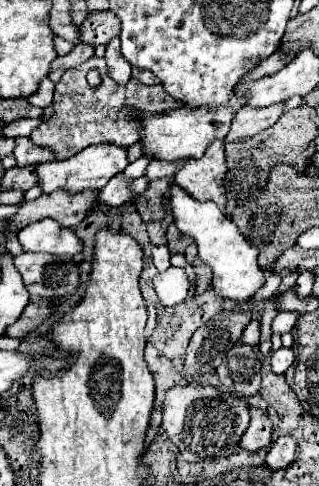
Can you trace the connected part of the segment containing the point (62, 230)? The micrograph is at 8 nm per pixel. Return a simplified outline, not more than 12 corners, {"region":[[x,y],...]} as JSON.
{"region":[[45,218],[19,230],[25,252],[79,254],[73,228]]}

